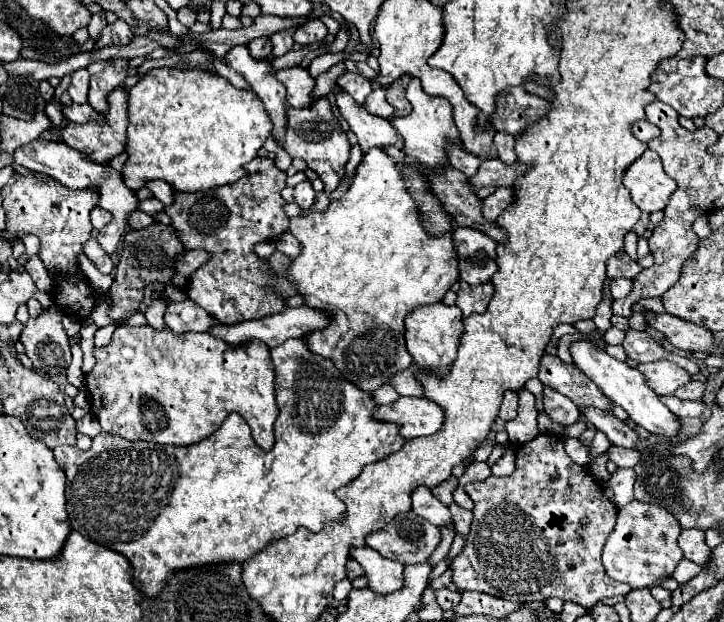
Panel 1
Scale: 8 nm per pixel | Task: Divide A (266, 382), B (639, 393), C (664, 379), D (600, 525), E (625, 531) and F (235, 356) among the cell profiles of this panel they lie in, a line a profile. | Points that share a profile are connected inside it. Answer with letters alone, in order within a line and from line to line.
A F
B
C
D
E

